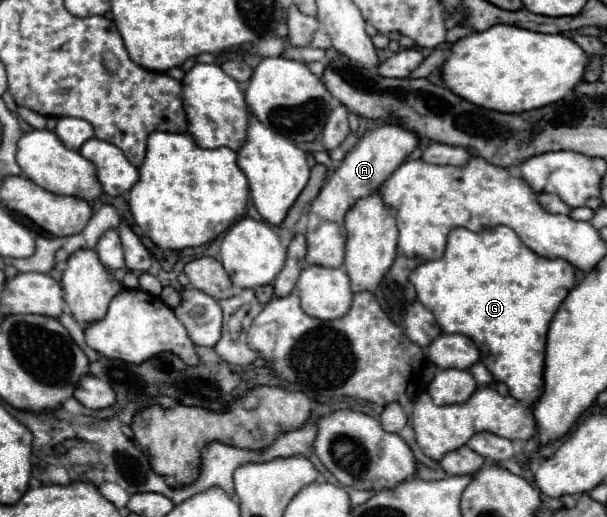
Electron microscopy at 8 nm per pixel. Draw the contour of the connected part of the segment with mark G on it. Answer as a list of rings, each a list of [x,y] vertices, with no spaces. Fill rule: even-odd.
[[[490,227],[478,233],[454,229],[448,235],[446,251],[436,261],[426,261],[410,273],[418,301],[430,309],[444,333],[460,333],[470,337],[482,355],[482,363],[496,381],[508,385],[510,395],[534,407],[544,393],[544,349],[548,325],[562,305],[564,297],[576,285],[574,265],[566,259],[548,259],[530,251],[510,227]]]

